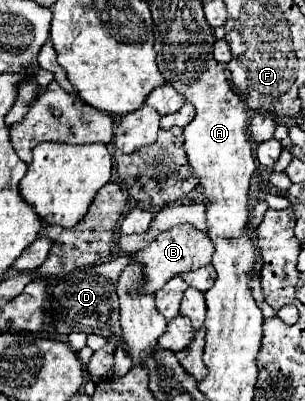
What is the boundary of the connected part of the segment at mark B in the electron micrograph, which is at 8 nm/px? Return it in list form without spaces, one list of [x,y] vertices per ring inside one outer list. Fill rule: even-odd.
[[[176,225],[168,231],[162,231],[148,247],[134,253],[134,259],[144,263],[144,271],[146,271],[146,283],[142,287],[144,293],[154,293],[156,289],[164,287],[166,281],[172,279],[174,275],[182,275],[186,271],[208,265],[212,259],[212,253],[214,253],[214,245],[210,237],[192,225]]]

